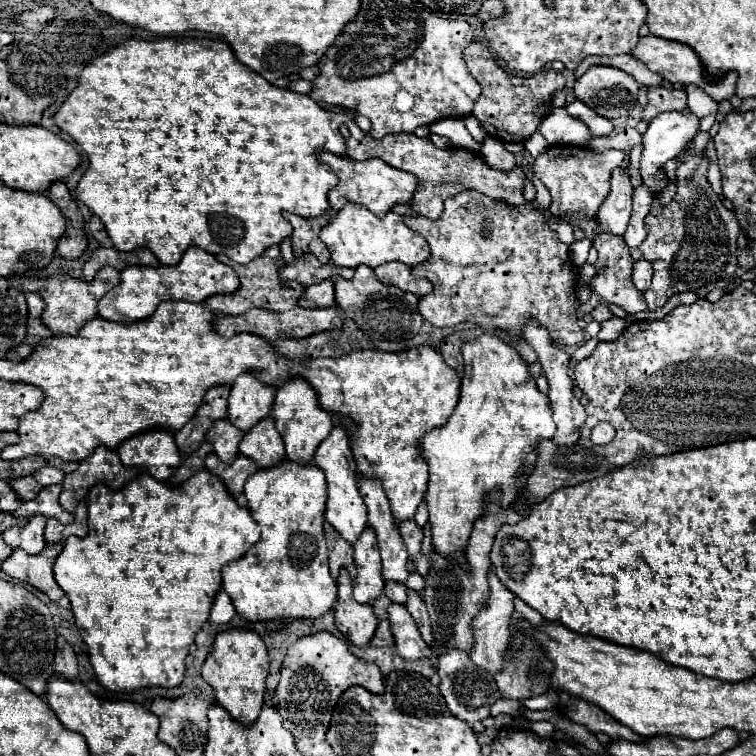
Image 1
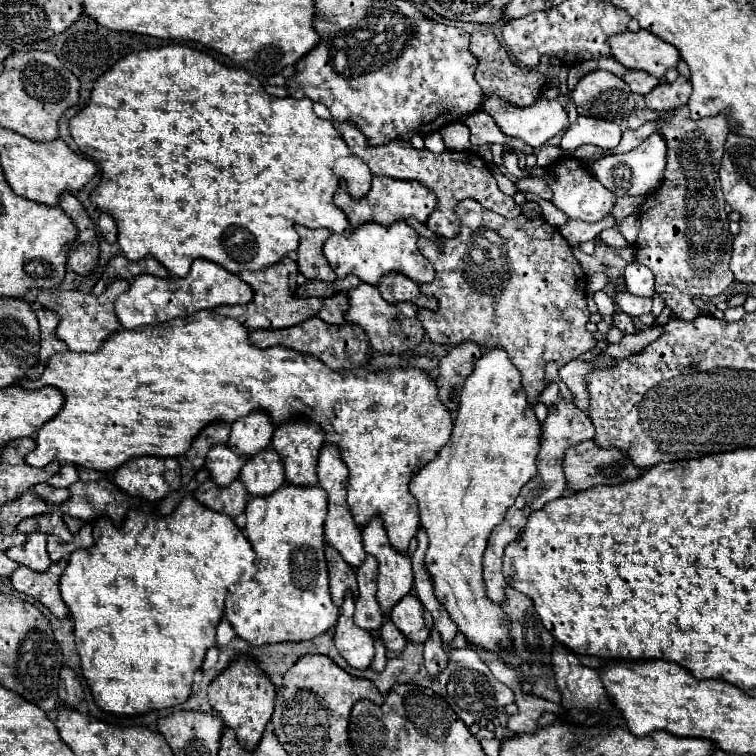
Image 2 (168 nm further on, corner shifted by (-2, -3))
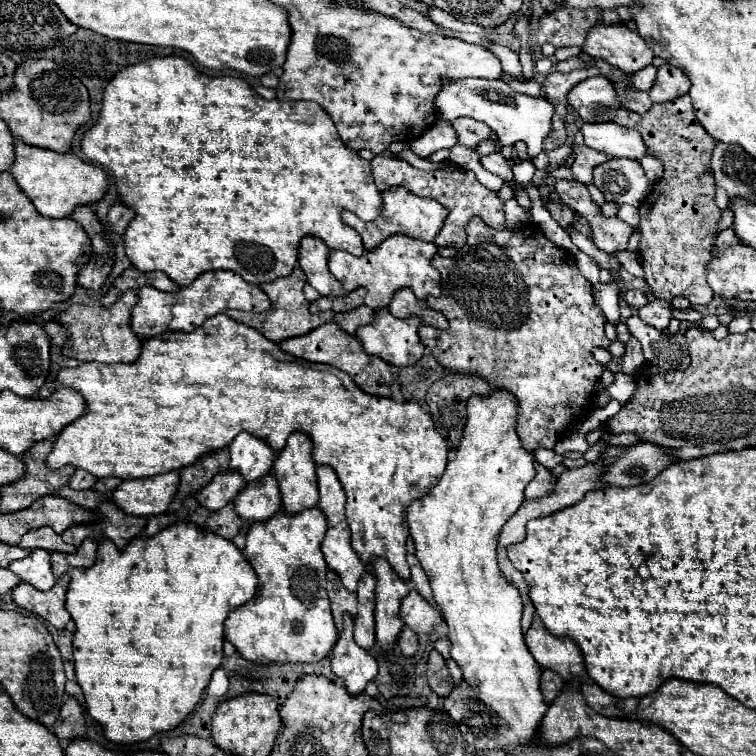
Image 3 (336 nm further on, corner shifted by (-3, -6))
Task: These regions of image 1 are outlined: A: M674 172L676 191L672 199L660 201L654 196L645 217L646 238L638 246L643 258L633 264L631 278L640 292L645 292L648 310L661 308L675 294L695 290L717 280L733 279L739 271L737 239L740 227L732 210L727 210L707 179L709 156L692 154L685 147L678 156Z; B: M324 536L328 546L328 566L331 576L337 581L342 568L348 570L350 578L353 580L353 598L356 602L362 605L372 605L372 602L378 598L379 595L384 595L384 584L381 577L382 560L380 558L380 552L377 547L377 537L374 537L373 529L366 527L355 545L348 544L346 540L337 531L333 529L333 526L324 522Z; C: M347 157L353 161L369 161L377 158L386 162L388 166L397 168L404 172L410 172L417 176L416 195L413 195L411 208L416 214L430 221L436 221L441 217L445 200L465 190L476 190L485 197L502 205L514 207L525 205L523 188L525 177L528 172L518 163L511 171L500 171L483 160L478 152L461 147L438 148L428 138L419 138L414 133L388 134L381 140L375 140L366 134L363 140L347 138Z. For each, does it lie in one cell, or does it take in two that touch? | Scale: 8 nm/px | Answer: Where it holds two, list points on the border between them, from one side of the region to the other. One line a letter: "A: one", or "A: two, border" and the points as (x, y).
A: two, border (642, 259), (645, 259), (653, 270), (651, 283), (645, 292)
B: two, border (353, 545), (352, 557), (355, 569), (353, 579)
C: one

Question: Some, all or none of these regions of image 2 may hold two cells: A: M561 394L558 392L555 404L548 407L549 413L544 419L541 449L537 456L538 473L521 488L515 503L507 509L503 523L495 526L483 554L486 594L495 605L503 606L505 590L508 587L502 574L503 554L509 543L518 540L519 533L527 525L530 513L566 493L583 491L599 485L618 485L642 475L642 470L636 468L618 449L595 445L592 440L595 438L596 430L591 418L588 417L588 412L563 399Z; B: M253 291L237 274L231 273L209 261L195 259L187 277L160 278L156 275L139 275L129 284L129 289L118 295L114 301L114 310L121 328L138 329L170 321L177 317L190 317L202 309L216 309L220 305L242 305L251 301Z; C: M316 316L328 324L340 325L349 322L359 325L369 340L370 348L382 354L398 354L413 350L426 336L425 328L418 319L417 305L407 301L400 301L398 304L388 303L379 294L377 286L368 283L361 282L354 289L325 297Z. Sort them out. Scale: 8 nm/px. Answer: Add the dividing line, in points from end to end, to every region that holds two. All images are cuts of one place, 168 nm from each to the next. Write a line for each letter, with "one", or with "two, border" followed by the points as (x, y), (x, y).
A: two, border (591, 440), (580, 441), (564, 454), (562, 468), (567, 492)
B: one
C: two, border (346, 292), (347, 307), (344, 314), (346, 321)

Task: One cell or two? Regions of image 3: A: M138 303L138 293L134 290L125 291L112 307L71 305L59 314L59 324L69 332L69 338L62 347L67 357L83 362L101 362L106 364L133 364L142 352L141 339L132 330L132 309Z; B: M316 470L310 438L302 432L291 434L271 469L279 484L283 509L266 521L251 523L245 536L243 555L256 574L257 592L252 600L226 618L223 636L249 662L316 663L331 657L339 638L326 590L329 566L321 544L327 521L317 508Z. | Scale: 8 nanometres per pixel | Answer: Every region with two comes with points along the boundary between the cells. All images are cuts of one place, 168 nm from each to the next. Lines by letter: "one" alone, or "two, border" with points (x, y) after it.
A: one
B: two, border (316, 507), (304, 508), (292, 514), (282, 509)

